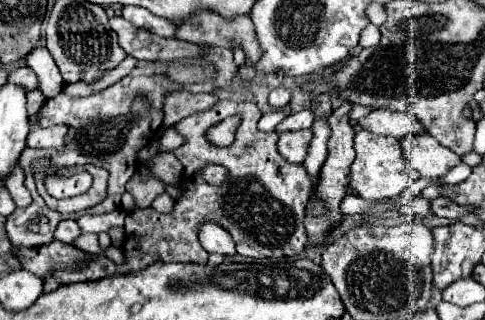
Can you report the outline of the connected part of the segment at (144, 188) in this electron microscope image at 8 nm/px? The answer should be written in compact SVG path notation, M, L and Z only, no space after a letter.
M141 167L137 175L133 175L133 179L127 183L127 191L135 199L135 209L145 209L151 207L153 199L165 191L165 185L153 181L153 175L149 175L145 167Z

